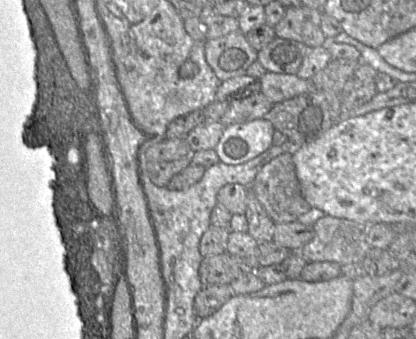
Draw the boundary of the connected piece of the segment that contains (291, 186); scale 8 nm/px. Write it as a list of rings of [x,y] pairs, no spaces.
[[[290,152],[280,155],[266,164],[259,171],[250,188],[274,223],[294,222],[312,208],[303,195]]]

